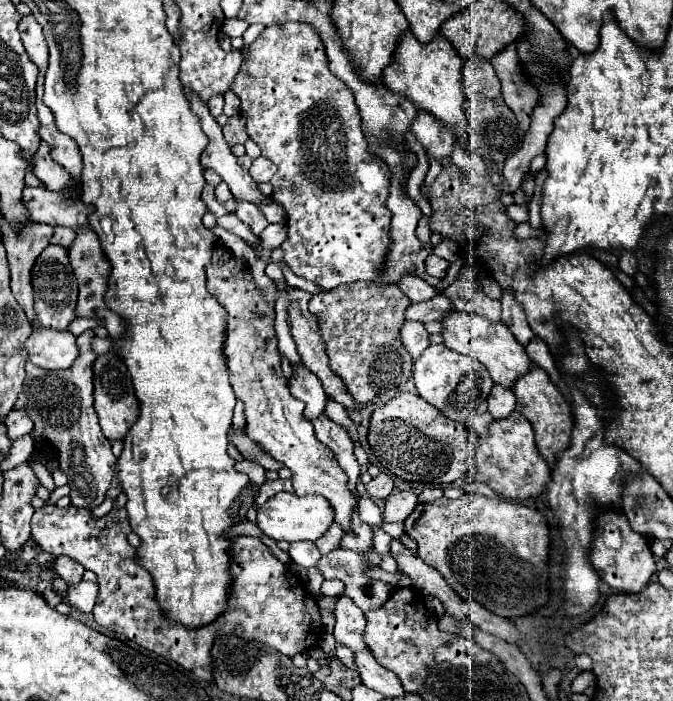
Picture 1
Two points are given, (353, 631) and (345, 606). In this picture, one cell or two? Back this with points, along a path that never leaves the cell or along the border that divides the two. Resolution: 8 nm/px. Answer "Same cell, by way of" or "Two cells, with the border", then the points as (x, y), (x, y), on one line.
Same cell, by way of (342, 619)

